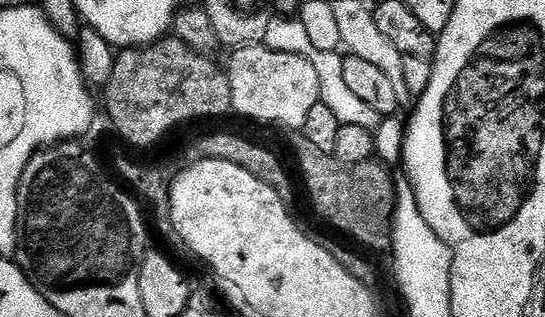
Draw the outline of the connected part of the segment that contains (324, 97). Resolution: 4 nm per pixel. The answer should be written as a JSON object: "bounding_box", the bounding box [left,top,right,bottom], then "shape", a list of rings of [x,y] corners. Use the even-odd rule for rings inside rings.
{"bounding_box":[263,16,382,130],"shape":[[[271,16],[268,23],[266,37],[263,46],[272,49],[273,52],[293,53],[294,55],[304,57],[313,69],[316,71],[316,77],[320,80],[320,101],[332,110],[336,119],[344,124],[357,125],[361,128],[377,130],[382,117],[374,109],[364,104],[360,97],[354,96],[349,91],[348,85],[344,80],[344,57],[338,52],[326,53],[324,50],[317,49],[316,45],[309,40],[308,33],[305,32],[304,25],[294,17]]]}

